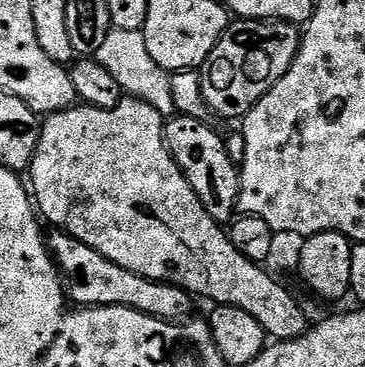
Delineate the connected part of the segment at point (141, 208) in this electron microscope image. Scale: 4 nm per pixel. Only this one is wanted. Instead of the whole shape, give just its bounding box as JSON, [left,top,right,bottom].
[31,98,311,342]

